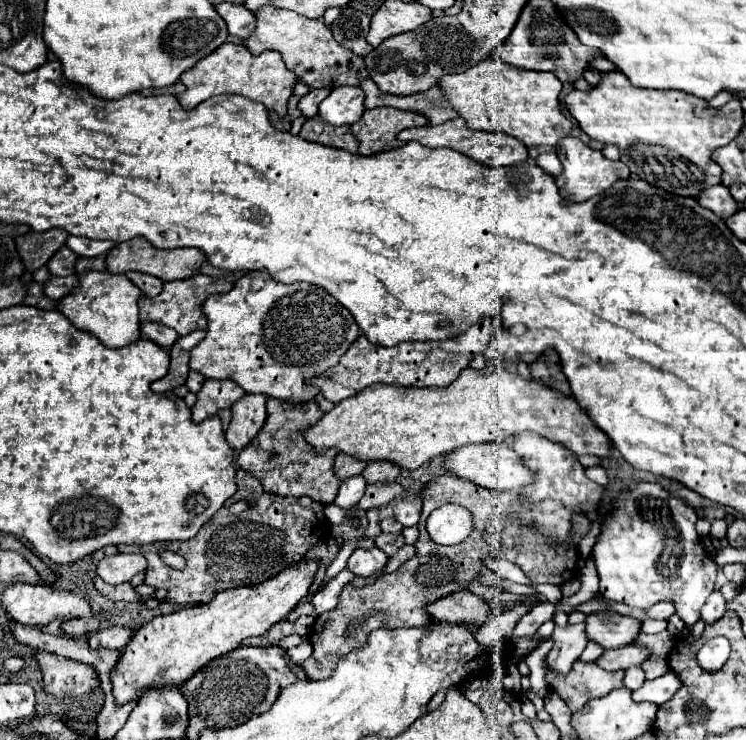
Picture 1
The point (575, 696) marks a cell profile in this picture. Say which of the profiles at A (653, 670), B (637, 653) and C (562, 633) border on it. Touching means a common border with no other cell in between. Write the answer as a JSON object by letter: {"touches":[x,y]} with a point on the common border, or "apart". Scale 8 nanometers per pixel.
{"A":"apart","B":{"touches":[607,670]},"C":{"touches":[565,673]}}

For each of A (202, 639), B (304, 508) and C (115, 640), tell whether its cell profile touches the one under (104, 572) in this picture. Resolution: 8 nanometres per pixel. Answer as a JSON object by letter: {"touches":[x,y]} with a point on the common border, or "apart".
{"A":"apart","B":{"touches":[144,557]},"C":"apart"}

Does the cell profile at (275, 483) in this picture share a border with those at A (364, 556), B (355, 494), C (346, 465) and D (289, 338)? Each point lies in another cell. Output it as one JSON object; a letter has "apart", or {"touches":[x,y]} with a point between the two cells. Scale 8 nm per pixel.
{"A":"apart","B":{"touches":[337,491]},"C":{"touches":[333,467]},"D":{"touches":[289,401]}}

